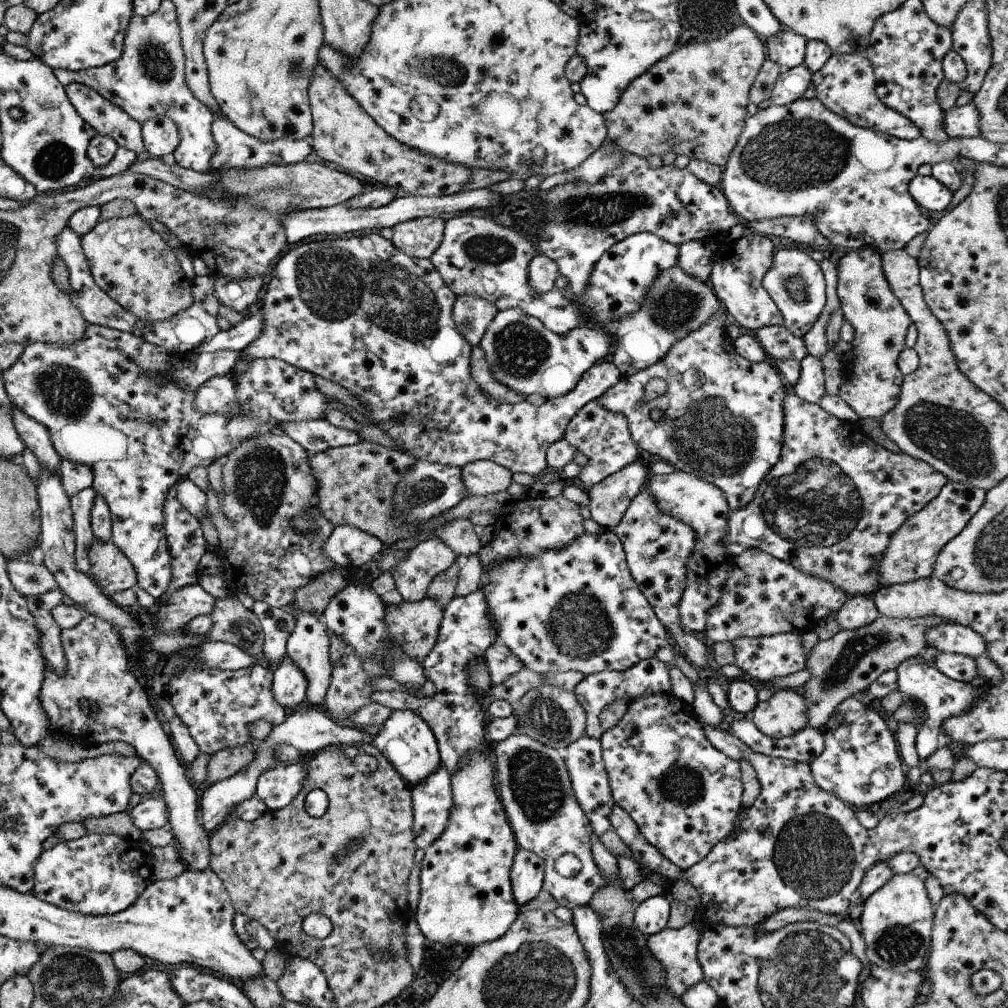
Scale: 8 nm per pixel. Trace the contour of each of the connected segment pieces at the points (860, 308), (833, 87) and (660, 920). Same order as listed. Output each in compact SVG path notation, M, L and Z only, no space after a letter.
M872 248L851 251L837 264L837 296L844 318L854 328L852 352L838 355L841 361L842 385L838 395L852 407L860 419L882 418L898 402L903 374L897 365L899 354L906 348L909 314L896 298L884 272L882 258Z
M833 54L828 62L812 73L816 97L831 112L845 117L851 124L873 129L898 139L918 139L921 131L905 115L885 106L876 95L876 79L870 59L865 54Z
M667 893L648 898L636 905L634 912L635 926L646 937L667 929L671 914L671 902Z

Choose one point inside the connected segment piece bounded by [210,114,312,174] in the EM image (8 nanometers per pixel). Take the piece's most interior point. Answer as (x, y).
(235, 150)

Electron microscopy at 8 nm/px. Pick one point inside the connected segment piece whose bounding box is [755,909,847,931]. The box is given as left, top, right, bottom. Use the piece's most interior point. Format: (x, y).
(782, 918)

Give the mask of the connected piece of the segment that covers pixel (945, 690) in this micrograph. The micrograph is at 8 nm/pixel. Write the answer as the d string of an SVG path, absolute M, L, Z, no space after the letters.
M920 655L908 658L895 670L897 675L897 690L906 698L919 699L925 707L926 721L917 728L916 753L923 761L939 750L943 743L941 724L950 716L959 716L967 712L973 705L974 700L979 697L982 689L974 689L971 684L956 681L942 675L933 666L925 662Z

